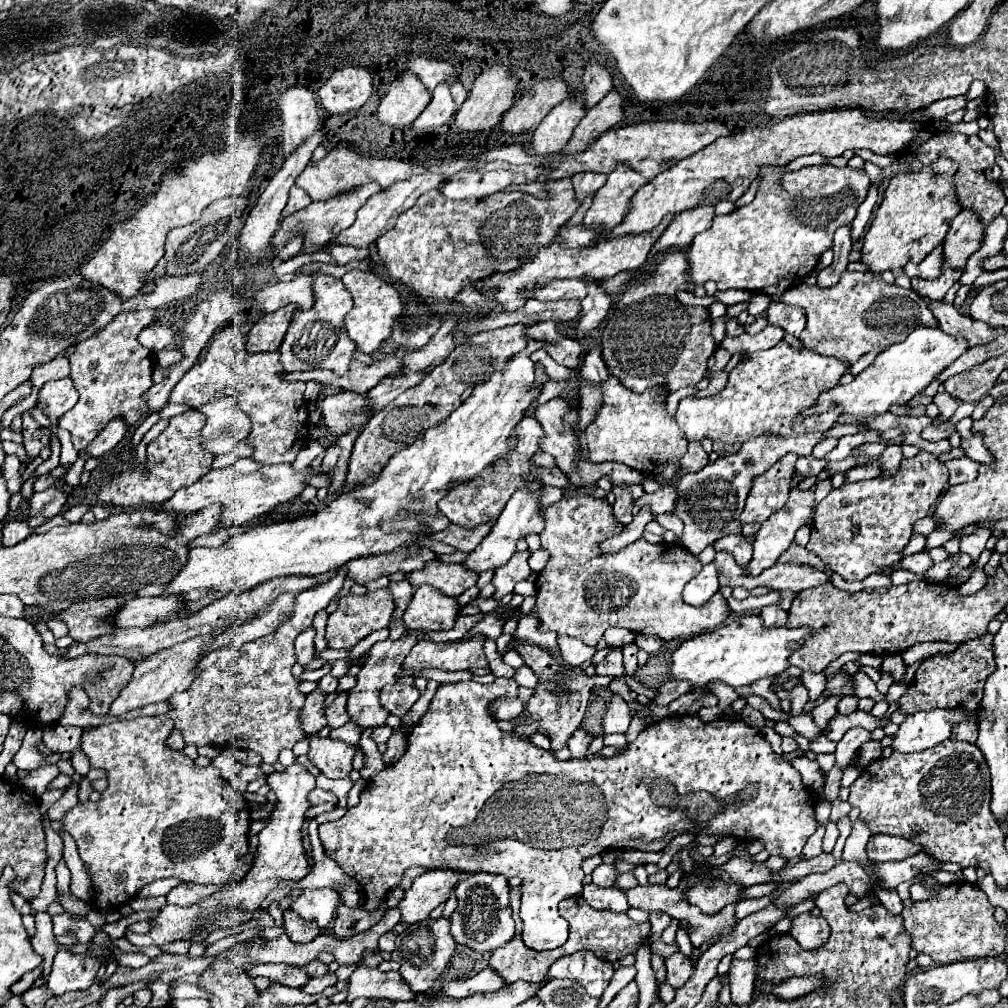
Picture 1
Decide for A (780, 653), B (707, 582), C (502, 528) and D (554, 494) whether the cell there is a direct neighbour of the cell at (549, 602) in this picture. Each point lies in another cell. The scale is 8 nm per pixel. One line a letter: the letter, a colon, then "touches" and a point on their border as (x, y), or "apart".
A: touches (707, 631)
B: touches (692, 604)
C: touches (542, 519)
D: touches (553, 502)

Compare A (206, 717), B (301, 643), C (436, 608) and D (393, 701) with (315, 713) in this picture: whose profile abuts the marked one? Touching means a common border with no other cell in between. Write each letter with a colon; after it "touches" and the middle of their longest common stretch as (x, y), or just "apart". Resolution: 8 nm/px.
A: touches (298, 717)
B: apart
C: apart
D: apart

